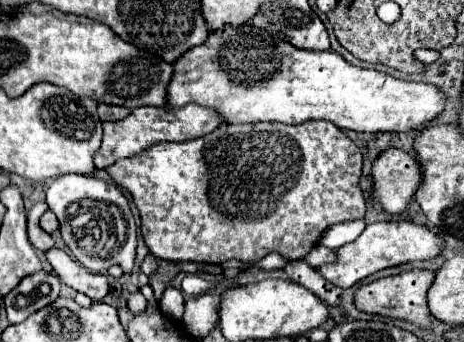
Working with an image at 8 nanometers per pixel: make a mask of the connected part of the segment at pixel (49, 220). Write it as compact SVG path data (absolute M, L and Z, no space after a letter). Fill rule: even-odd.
M46 211L46 213L42 215L42 219L40 219L40 227L42 227L46 233L54 233L54 231L58 229L58 219L56 219L56 215L54 215L52 211Z

